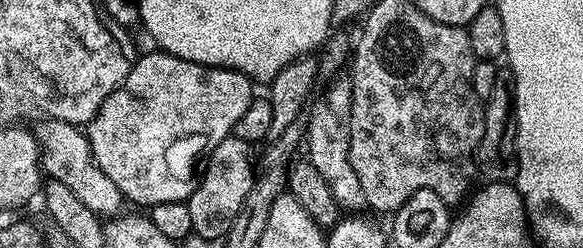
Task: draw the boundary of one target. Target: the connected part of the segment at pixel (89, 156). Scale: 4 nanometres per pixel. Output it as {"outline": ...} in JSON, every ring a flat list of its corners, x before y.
{"outline":[[45,118,40,122,42,124,35,128,35,135,41,141,44,175,49,180,63,182,63,186,67,186,67,190,71,190,71,194,75,194,75,198,79,198,87,206,87,210,91,210,96,216,121,216,121,207,126,207,127,204,126,198,119,190,119,186,115,186,115,182,111,182,111,178,107,178,107,174,99,170,89,145,88,135,78,125,68,124,62,120]]}

